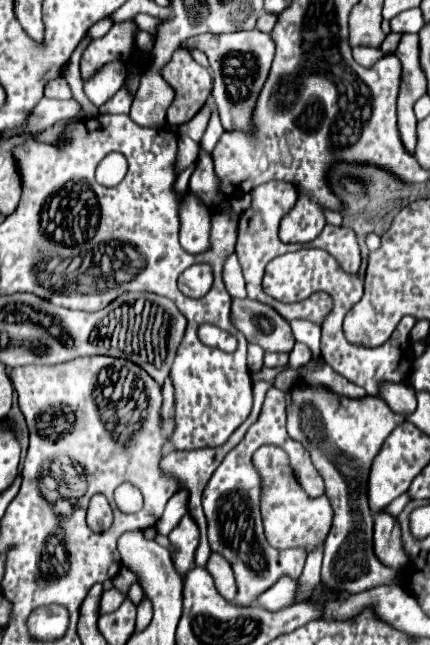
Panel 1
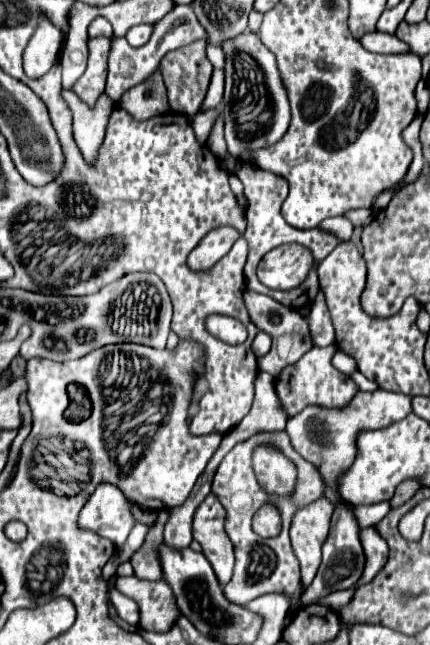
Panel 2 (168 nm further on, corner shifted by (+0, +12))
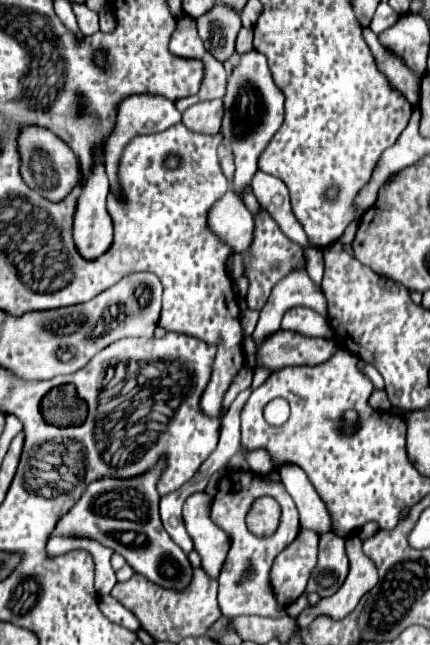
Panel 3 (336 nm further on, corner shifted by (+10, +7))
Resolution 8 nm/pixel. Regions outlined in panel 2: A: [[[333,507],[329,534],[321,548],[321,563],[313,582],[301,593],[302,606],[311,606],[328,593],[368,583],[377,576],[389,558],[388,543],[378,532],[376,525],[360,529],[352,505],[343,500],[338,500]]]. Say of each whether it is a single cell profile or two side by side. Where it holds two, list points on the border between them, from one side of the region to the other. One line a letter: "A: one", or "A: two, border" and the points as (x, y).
A: two, border (361, 529), (359, 531), (359, 540), (365, 556), (365, 564), (358, 581), (359, 584)

